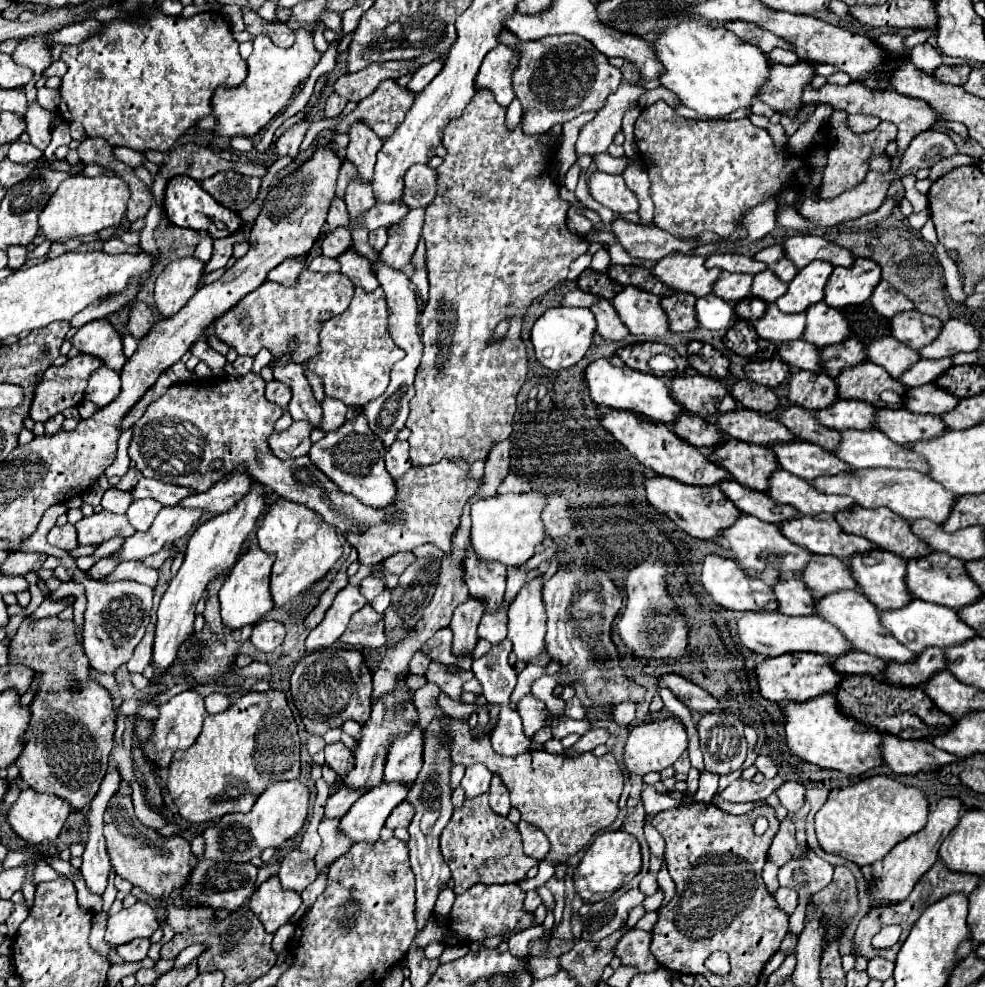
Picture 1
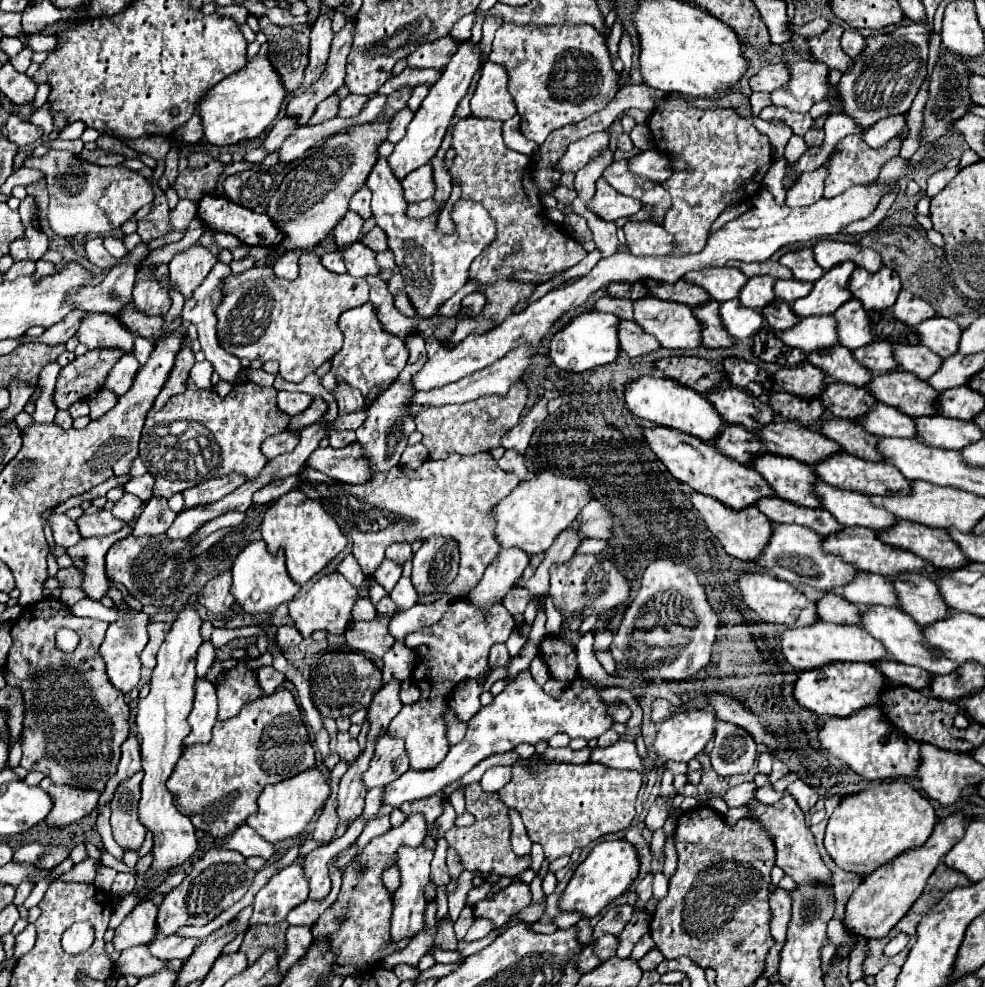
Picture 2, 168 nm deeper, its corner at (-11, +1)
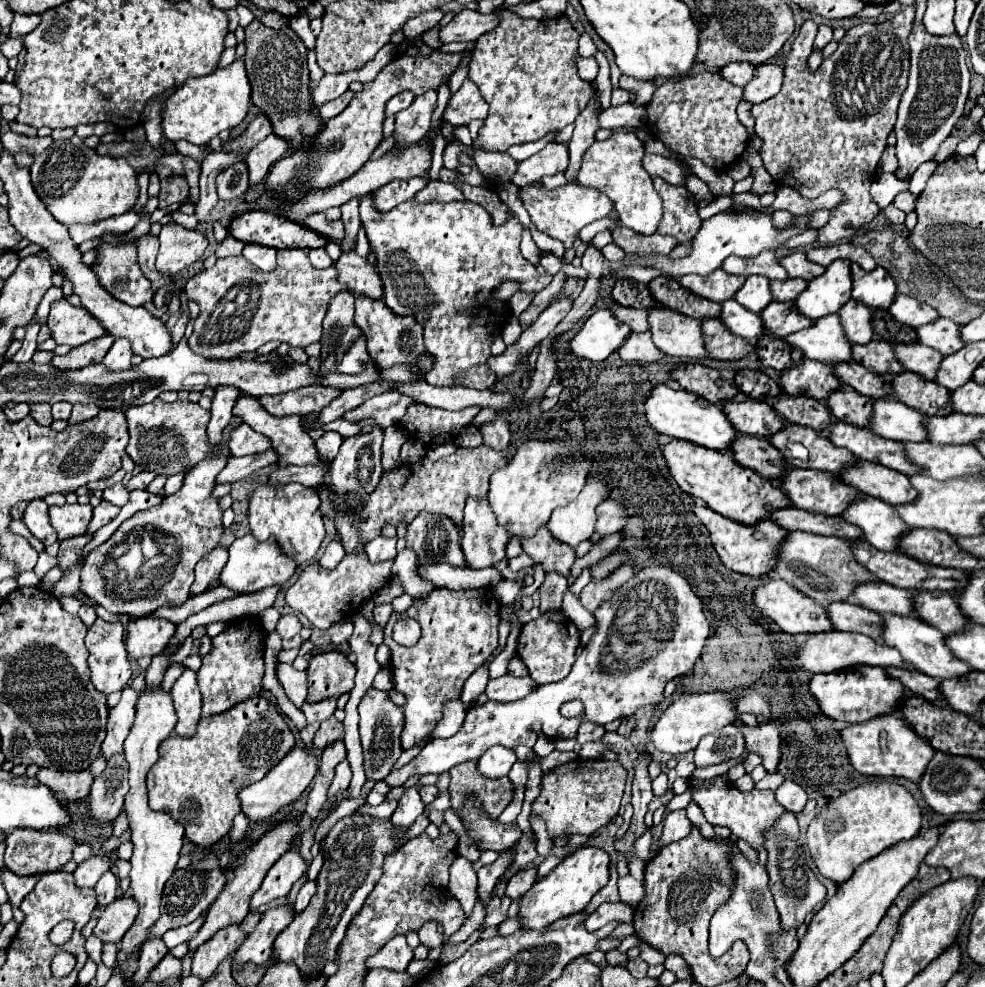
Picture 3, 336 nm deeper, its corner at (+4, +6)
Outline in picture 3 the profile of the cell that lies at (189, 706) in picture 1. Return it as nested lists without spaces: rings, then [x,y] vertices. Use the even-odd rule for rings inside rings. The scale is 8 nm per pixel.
[[[184,670],[182,676],[174,682],[170,690],[174,698],[174,710],[178,716],[176,724],[176,734],[190,738],[196,734],[196,726],[200,720],[200,710],[202,710],[202,698],[196,682],[196,672]]]

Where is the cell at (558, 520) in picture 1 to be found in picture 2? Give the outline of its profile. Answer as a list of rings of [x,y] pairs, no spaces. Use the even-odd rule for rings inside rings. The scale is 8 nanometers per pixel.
[[[591,499],[583,507],[583,511],[577,519],[581,519],[585,523],[583,535],[593,537],[593,539],[605,539],[605,541],[609,541],[613,537],[613,527],[615,527],[613,513],[607,511],[597,499]]]

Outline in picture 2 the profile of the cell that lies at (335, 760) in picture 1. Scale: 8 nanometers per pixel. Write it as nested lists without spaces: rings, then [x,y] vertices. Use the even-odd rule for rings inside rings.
[[[339,731],[339,733],[337,733],[335,751],[339,753],[341,759],[347,759],[349,763],[353,763],[353,761],[357,759],[357,755],[359,755],[359,745],[357,745],[357,741],[349,735],[349,731],[345,731],[345,733]]]

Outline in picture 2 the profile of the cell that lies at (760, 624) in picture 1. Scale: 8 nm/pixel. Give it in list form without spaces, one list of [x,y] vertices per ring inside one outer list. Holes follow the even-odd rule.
[[[817,621],[811,627],[799,627],[799,629],[787,629],[781,633],[781,649],[787,661],[797,669],[797,671],[811,671],[817,667],[825,667],[829,663],[845,663],[845,661],[867,661],[867,663],[877,663],[885,661],[889,655],[885,647],[871,637],[861,625],[851,627],[851,625],[835,625],[835,623],[825,623]]]

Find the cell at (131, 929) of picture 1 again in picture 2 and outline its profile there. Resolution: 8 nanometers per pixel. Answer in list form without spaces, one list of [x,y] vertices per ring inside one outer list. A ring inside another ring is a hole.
[[[143,899],[135,909],[123,919],[113,937],[113,947],[125,951],[135,945],[147,945],[155,939],[155,915],[157,905],[149,899]]]

